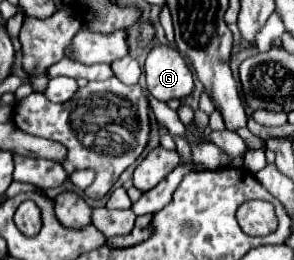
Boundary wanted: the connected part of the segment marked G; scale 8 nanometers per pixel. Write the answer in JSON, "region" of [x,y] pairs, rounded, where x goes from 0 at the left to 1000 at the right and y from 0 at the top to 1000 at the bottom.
{"region":[[[527,173],[493,235],[500,342],[541,388],[629,381],[656,350],[656,281],[582,173]]]}

